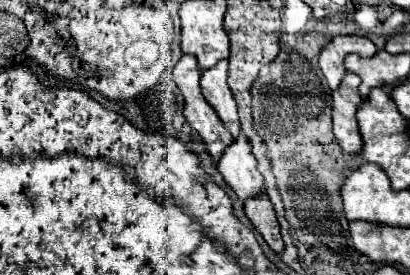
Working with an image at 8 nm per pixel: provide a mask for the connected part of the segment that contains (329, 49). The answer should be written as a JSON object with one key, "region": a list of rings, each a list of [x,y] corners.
{"region":[[[334,36],[318,56],[318,66],[322,68],[322,74],[326,76],[332,90],[338,88],[344,76],[344,56],[350,52],[360,56],[374,56],[376,46],[366,36]]]}

